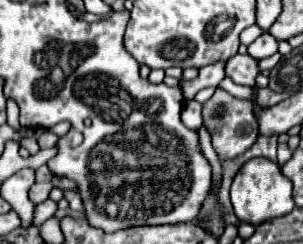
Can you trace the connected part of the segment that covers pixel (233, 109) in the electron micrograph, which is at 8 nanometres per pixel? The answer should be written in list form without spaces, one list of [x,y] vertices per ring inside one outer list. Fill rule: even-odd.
[[[253,86],[253,96],[249,100],[241,100],[231,96],[229,92],[217,88],[215,94],[203,104],[203,124],[213,136],[213,148],[219,154],[219,158],[231,160],[249,150],[257,136],[259,136],[259,124],[255,118],[255,104],[257,104],[257,86]]]

